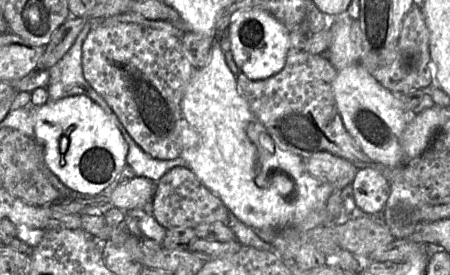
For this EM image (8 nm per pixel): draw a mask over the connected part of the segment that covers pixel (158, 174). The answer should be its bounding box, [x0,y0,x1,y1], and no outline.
[117,124,187,182]

